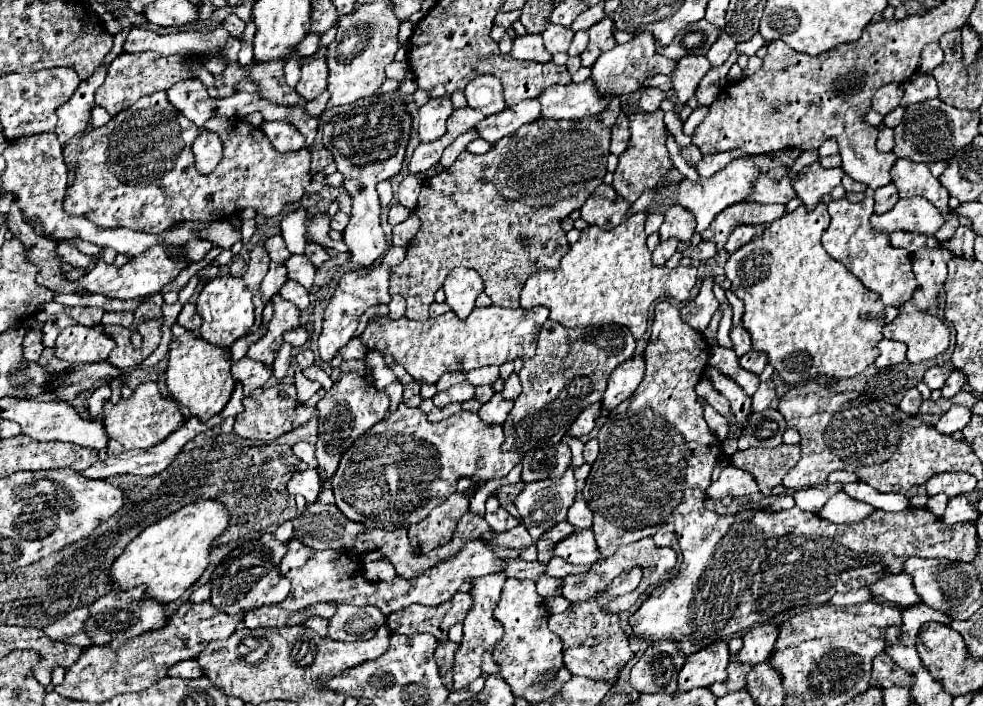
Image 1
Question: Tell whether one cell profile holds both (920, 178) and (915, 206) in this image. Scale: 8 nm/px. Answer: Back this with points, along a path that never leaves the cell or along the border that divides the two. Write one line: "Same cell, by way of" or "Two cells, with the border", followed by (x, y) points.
Two cells, with the border (900, 199), (923, 196), (941, 210), (944, 217), (944, 225), (935, 236)

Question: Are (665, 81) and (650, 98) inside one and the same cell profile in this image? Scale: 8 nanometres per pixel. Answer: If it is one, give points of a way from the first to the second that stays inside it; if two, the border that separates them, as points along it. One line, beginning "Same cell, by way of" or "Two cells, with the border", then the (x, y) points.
Two cells, with the border (642, 88), (656, 87), (656, 89), (661, 89), (662, 91), (665, 91), (666, 93), (670, 94)

